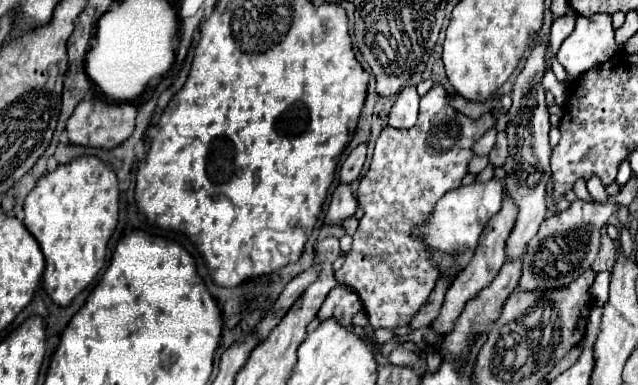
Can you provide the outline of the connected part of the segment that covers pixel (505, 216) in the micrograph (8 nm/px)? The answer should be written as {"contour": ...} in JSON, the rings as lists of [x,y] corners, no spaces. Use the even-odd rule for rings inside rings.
{"contour":[[[505,192],[505,196],[503,196],[503,206],[501,206],[501,210],[487,222],[487,226],[485,226],[485,230],[483,230],[483,234],[481,234],[481,238],[479,238],[479,244],[477,244],[477,248],[475,248],[475,252],[473,252],[473,260],[457,274],[455,282],[453,282],[451,288],[447,290],[445,304],[443,304],[439,316],[437,316],[437,318],[433,320],[433,324],[431,324],[439,334],[447,334],[447,332],[449,332],[449,328],[453,326],[453,320],[457,318],[457,312],[461,312],[461,308],[465,306],[465,302],[471,300],[473,296],[477,296],[477,292],[479,292],[485,284],[489,284],[489,280],[493,280],[493,276],[497,276],[497,272],[501,270],[501,264],[507,260],[505,244],[507,244],[509,232],[511,232],[513,226],[515,226],[517,212],[519,212],[519,208],[517,208],[515,200],[509,196],[509,192]]]}

